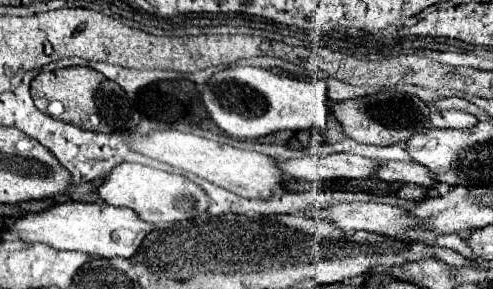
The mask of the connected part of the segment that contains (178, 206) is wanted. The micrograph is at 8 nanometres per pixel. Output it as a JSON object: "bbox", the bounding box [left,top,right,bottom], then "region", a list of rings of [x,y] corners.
{"bbox":[99,164,209,224],"region":[[[119,164],[111,176],[99,186],[99,196],[111,204],[111,206],[125,206],[135,210],[143,220],[149,220],[153,224],[159,222],[181,222],[181,220],[191,220],[201,212],[207,212],[209,208],[209,196],[203,192],[201,186],[191,182],[189,178],[175,174],[175,172],[165,172],[157,170],[151,166],[143,164]]]}

